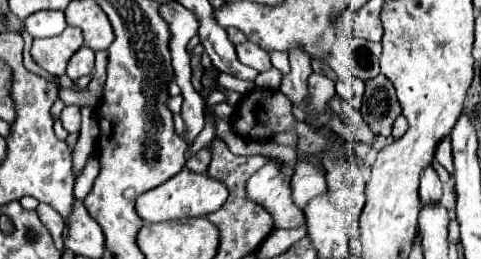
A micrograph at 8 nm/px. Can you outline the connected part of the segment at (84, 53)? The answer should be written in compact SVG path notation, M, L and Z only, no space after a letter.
M83 46L83 48L79 48L79 50L73 54L73 58L69 60L65 74L67 74L71 80L77 80L77 78L81 78L81 76L85 76L85 74L91 74L93 62L95 62L95 52Z

